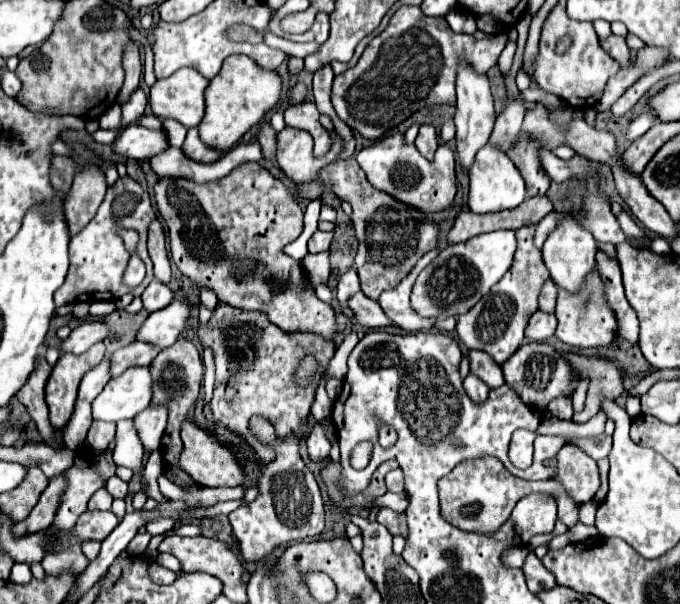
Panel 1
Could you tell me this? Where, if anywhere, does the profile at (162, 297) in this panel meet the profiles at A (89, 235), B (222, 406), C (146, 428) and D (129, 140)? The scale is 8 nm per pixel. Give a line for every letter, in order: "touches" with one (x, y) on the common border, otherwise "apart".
A: touches (146, 287)
B: apart
C: apart
D: apart

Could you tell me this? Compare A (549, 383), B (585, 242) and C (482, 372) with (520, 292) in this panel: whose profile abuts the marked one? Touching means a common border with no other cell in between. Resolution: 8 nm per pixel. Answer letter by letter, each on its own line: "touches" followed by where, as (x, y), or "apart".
A: touches (512, 355)
B: touches (544, 263)
C: touches (485, 353)

